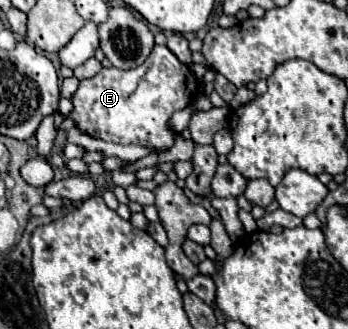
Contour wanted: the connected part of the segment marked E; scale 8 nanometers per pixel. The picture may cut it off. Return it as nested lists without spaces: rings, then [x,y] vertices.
[[[155,46],[145,64],[135,70],[103,68],[97,76],[81,80],[79,90],[71,98],[73,110],[69,120],[93,138],[117,144],[139,144],[153,152],[167,152],[177,138],[177,132],[169,126],[169,118],[193,100],[187,76],[189,68],[183,66],[167,46]]]

